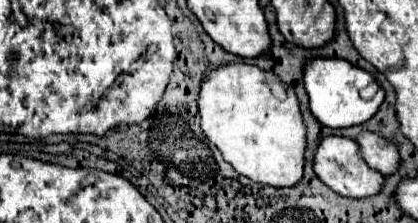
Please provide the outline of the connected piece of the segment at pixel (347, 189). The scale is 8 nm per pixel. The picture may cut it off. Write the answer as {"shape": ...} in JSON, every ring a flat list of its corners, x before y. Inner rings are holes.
{"shape":[[328,135,320,139,314,151,314,173,318,175,318,179,322,179,322,183,326,183,338,195,354,197,354,199,376,195,384,183,384,177,378,171,370,169,364,163,364,159,358,155,356,141,348,137,338,137,338,135]]}

